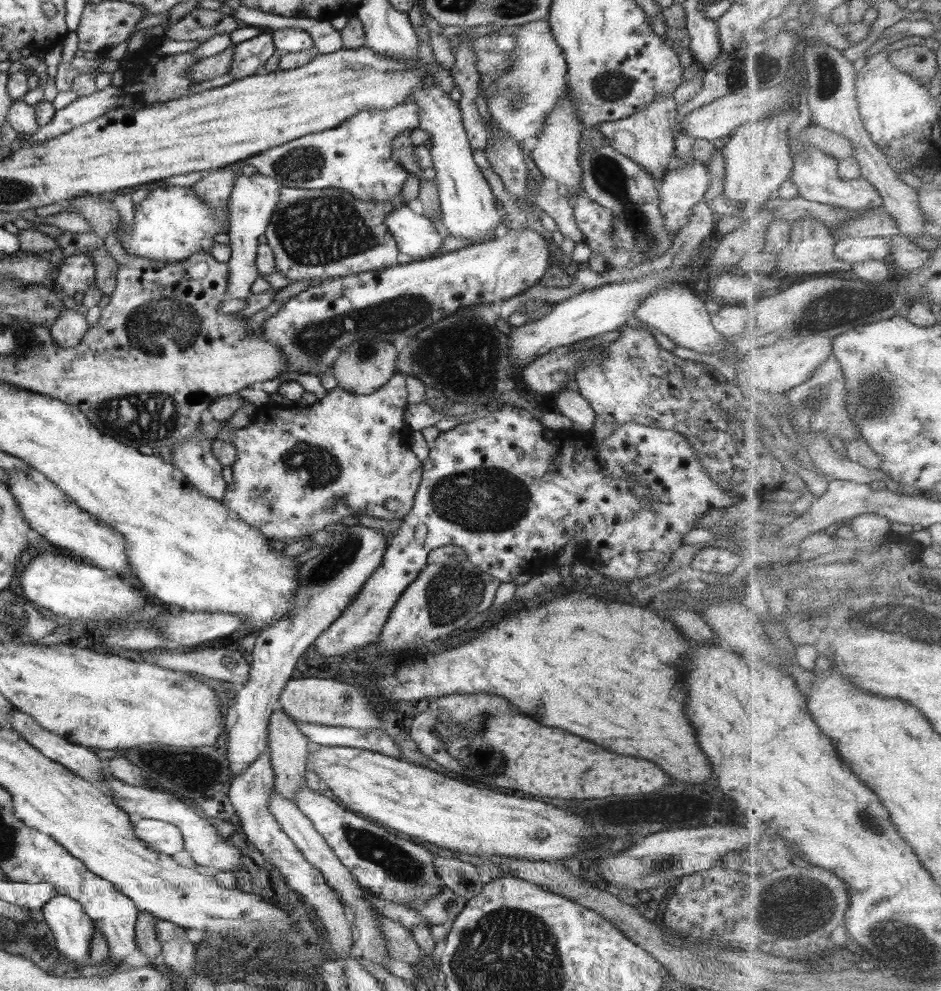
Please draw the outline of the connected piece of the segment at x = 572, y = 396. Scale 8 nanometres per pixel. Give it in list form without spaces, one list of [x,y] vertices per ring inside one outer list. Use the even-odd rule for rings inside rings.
[[[567,388],[556,395],[554,409],[570,418],[572,428],[577,431],[589,431],[592,428],[596,414],[592,405],[577,391]]]

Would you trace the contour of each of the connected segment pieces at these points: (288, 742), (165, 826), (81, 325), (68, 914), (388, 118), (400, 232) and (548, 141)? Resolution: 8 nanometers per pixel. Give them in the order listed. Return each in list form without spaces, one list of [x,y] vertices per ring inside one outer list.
[[[274,710],[268,720],[267,744],[270,749],[270,763],[275,774],[274,788],[282,797],[294,800],[298,787],[306,785],[306,757],[308,756],[308,739],[296,722],[283,710]]]
[[[142,818],[133,826],[136,838],[144,840],[151,850],[168,856],[185,850],[181,830],[174,824]]]
[[[66,307],[52,323],[50,334],[57,346],[71,348],[80,343],[80,339],[88,331],[88,327],[84,315],[74,308]]]
[[[56,894],[42,907],[42,914],[52,930],[56,953],[65,956],[70,965],[80,966],[88,956],[95,928],[83,906],[78,900]]]
[[[408,101],[383,112],[360,112],[328,131],[302,136],[300,139],[276,146],[244,161],[246,165],[255,166],[258,173],[278,180],[284,187],[308,190],[340,188],[362,200],[366,198],[368,200],[390,200],[392,196],[400,194],[403,177],[406,174],[406,171],[391,158],[392,141],[400,134],[418,128],[418,125],[420,125],[418,106]]]
[[[416,205],[395,208],[384,218],[384,225],[394,236],[398,251],[408,254],[412,260],[429,259],[440,254],[443,238],[431,220],[421,216]]]
[[[566,92],[552,113],[549,113],[539,138],[529,148],[541,174],[548,180],[554,180],[558,184],[559,190],[566,195],[582,192],[582,165],[579,163],[581,131],[579,118],[575,116],[573,103],[569,100],[569,94]]]

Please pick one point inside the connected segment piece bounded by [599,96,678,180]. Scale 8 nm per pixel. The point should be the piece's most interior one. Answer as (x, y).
(647, 138)

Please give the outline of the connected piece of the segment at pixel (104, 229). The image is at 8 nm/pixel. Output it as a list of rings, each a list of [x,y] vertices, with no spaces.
[[[84,194],[78,198],[72,198],[67,203],[77,210],[75,213],[82,213],[94,229],[94,233],[106,237],[112,227],[118,227],[119,219],[117,213],[111,208],[111,202],[106,201],[98,194]]]

